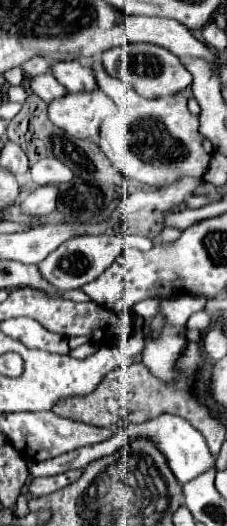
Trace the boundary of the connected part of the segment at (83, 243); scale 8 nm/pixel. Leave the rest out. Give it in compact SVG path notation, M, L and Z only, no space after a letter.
M82 234L82 236L74 236L66 242L62 242L54 252L50 252L40 264L38 264L38 272L42 272L42 278L46 278L54 288L58 290L76 290L82 288L84 284L96 280L116 258L118 254L126 248L138 248L138 250L150 250L152 248L152 240L146 236L128 236L128 234Z

